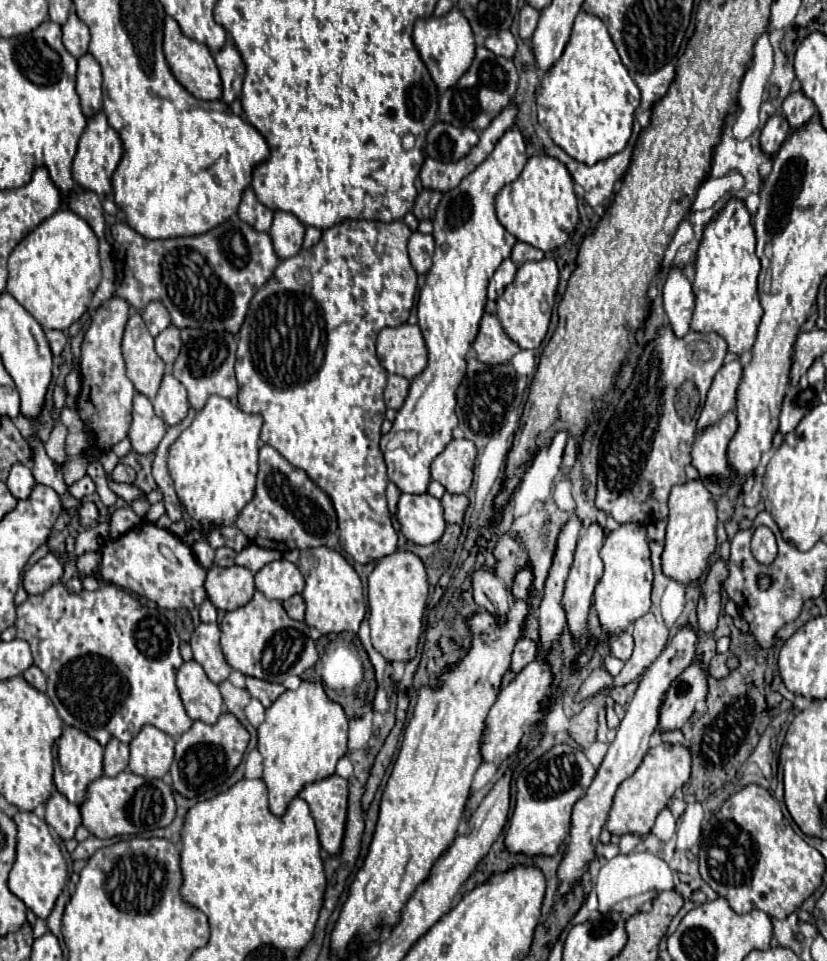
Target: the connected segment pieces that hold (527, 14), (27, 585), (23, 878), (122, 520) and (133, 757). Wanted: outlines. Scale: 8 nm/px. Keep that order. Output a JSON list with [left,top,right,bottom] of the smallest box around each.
[[518,4,540,40],[22,552,64,594],[10,812,66,918],[110,508,140,540],[128,726,174,778]]

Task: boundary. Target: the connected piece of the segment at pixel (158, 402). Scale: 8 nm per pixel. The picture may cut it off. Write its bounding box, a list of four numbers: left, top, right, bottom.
[154,374,188,426]

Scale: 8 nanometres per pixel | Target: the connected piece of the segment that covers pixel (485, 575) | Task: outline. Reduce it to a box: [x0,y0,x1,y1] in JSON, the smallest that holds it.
[472,570,510,622]

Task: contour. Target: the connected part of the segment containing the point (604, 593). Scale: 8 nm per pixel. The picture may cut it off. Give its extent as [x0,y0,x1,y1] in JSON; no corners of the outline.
[594,524,652,634]

